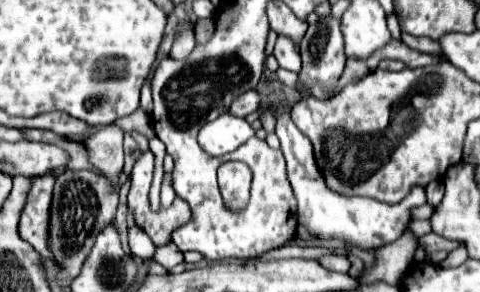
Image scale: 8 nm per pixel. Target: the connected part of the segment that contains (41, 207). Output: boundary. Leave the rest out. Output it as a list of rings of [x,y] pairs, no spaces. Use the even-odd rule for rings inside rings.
[[[43,174],[33,180],[19,220],[19,236],[29,242],[43,258],[51,258],[51,250],[47,250],[47,218],[51,216],[49,208],[53,184],[53,174]]]

